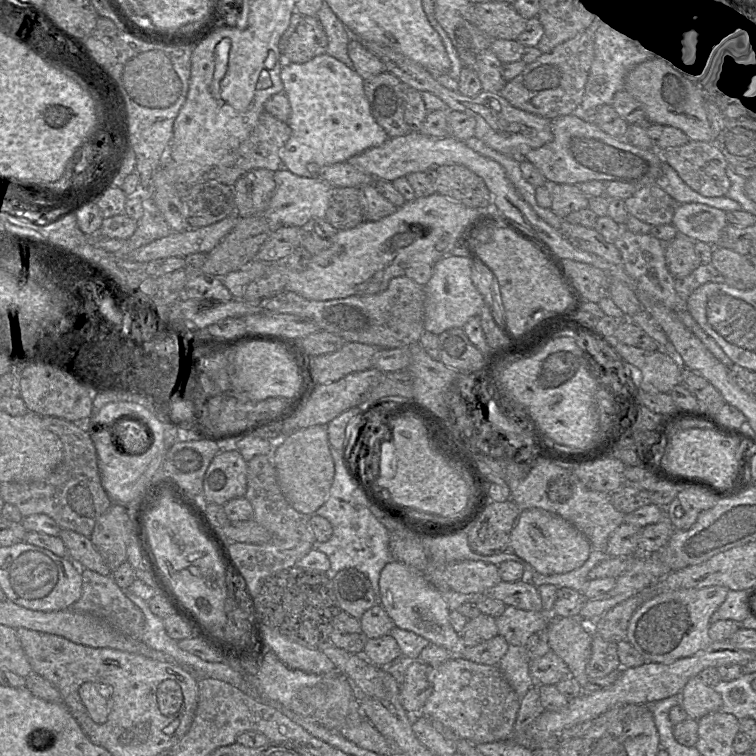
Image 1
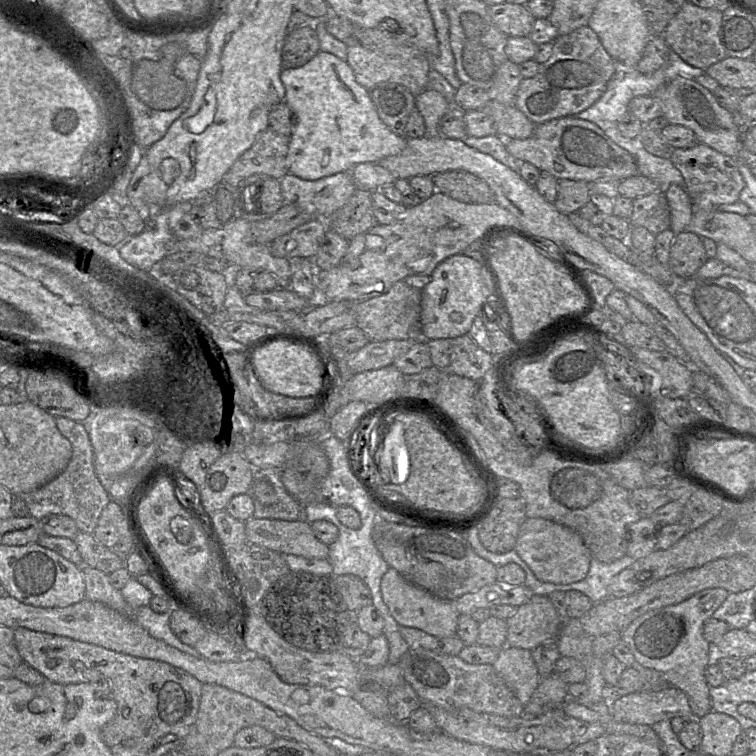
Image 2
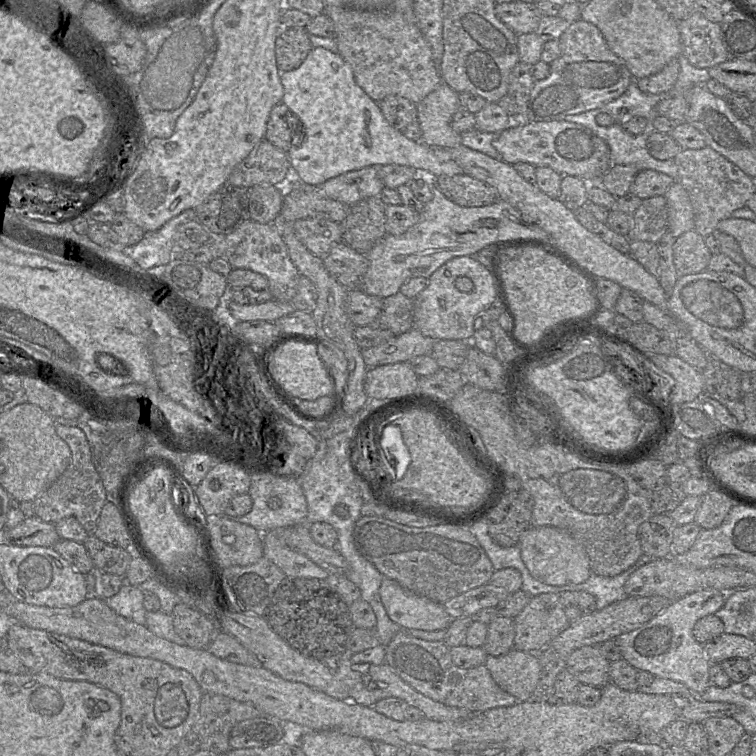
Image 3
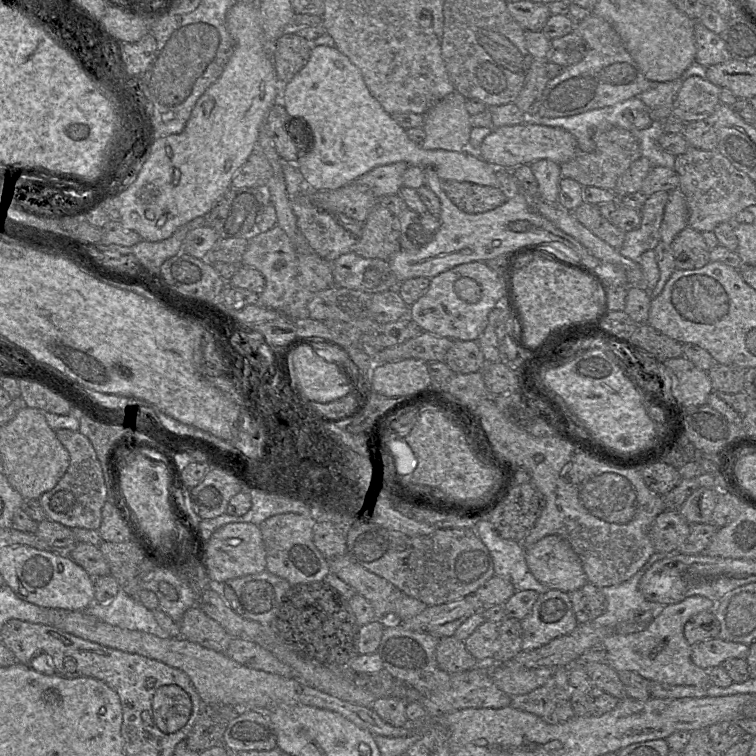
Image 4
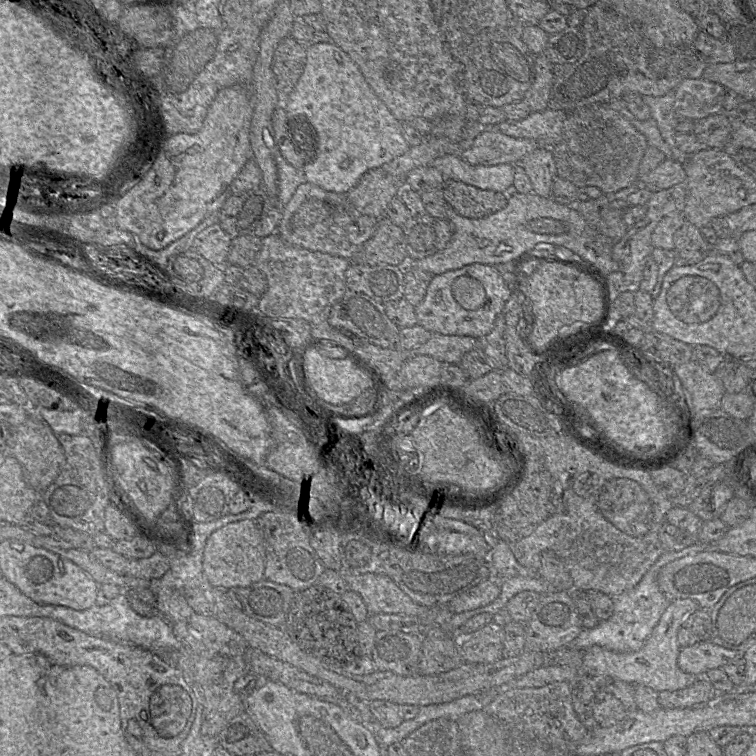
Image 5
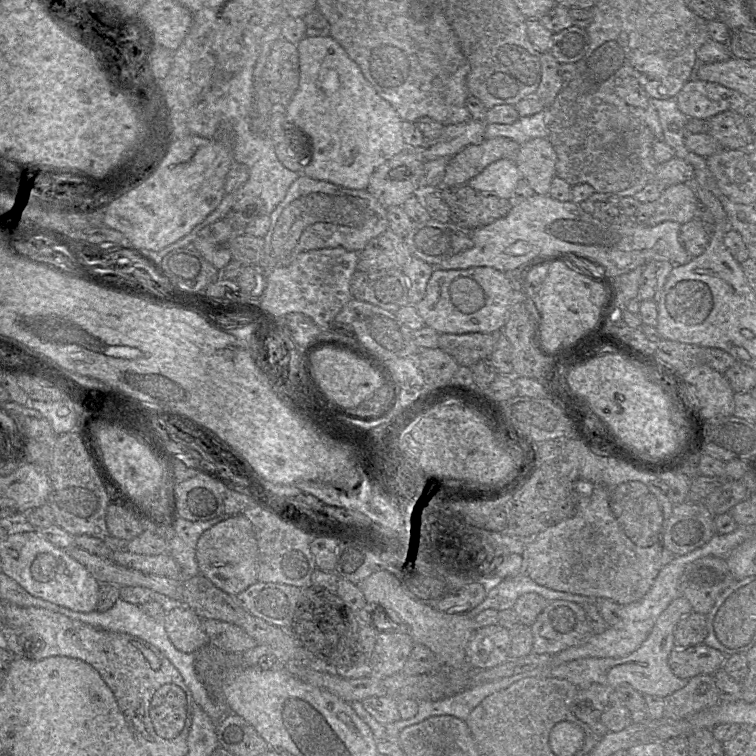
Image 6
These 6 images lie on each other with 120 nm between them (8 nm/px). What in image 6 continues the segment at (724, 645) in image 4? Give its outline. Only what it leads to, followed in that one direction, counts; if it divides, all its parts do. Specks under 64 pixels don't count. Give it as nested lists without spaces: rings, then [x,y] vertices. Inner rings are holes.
[[[704,643],[685,648],[675,648],[669,655],[672,672],[684,679],[699,674],[713,675],[722,668],[727,656]]]

